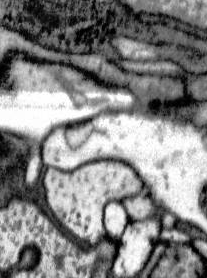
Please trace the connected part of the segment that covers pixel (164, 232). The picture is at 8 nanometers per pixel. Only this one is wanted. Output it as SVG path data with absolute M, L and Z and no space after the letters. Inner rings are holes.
M161 225L161 241L165 241L165 243L169 243L169 241L183 241L183 243L189 243L191 237L189 237L185 231L177 229L177 227L167 229L167 227Z

